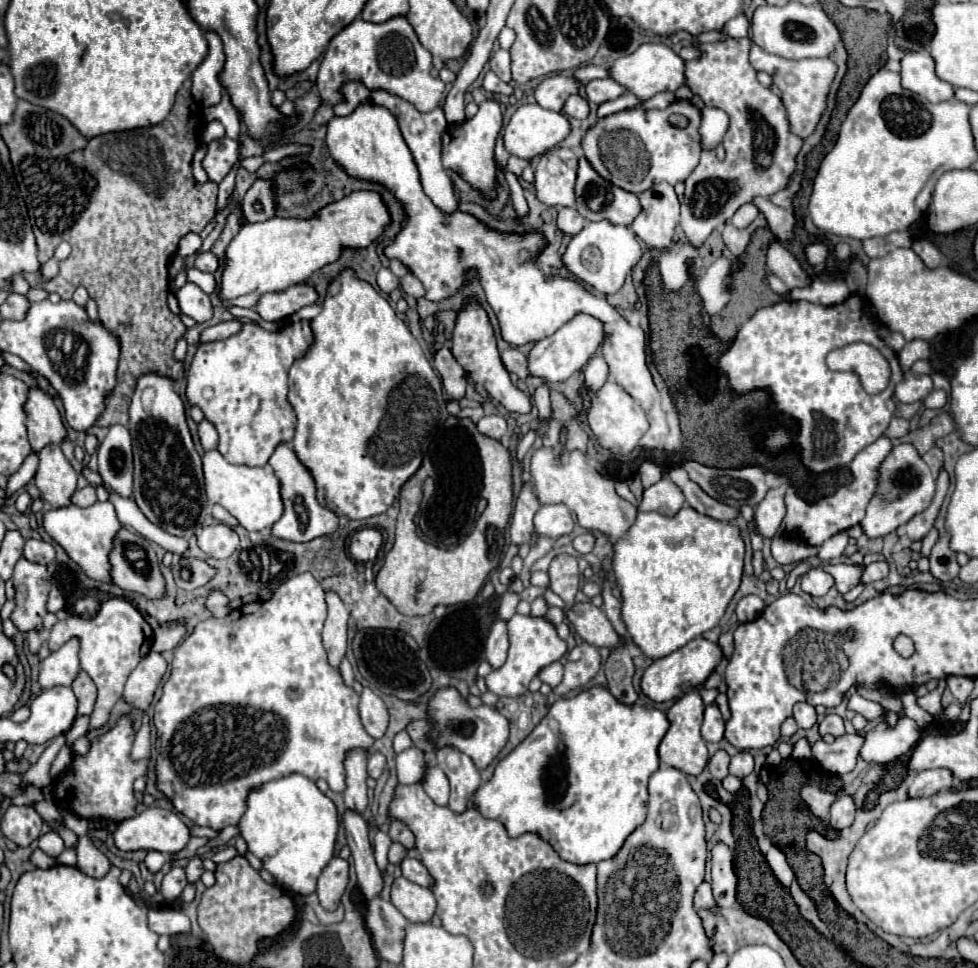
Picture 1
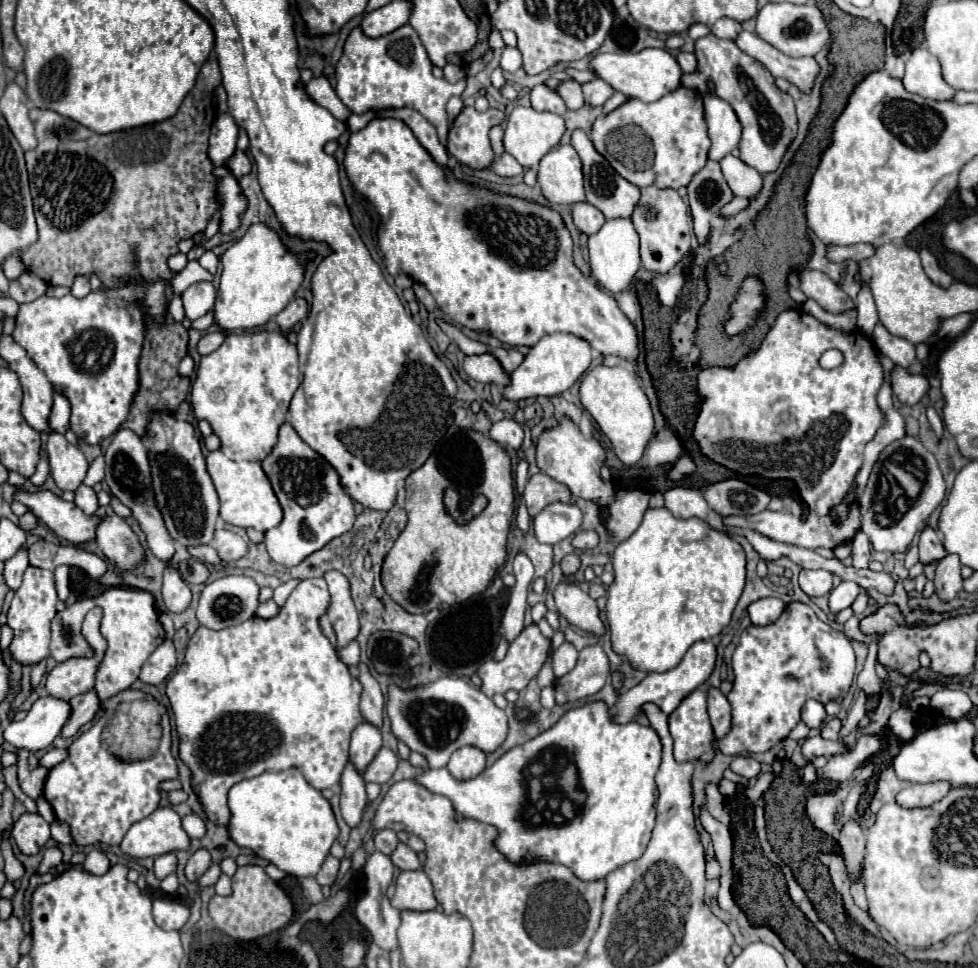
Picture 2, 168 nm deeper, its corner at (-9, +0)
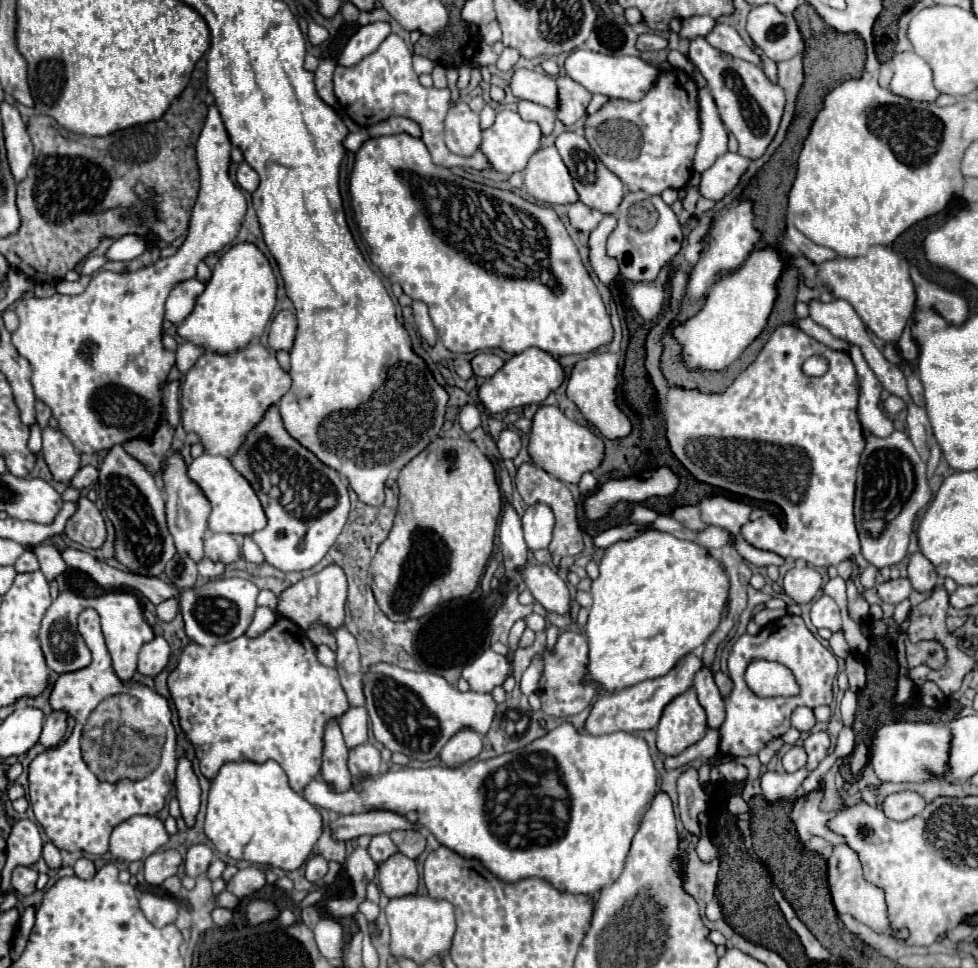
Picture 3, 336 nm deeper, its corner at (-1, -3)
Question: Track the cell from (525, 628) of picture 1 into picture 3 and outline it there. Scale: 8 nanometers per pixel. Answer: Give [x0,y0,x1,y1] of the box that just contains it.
[462,649,512,693]

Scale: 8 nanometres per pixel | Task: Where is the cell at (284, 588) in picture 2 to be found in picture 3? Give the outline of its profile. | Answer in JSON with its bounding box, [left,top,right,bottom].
[278,565,346,629]

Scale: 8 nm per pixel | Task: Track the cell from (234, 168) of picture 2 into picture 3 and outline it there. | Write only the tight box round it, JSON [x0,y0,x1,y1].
[236,161,258,193]

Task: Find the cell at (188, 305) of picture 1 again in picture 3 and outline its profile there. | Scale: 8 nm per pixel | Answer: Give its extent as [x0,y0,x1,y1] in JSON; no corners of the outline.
[164,279,204,323]

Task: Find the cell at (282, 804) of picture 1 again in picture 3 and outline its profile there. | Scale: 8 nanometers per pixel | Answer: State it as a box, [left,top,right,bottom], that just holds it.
[204,761,322,871]

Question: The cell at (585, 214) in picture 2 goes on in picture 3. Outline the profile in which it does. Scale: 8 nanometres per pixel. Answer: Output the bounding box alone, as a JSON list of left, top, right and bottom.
[568,201,602,233]

